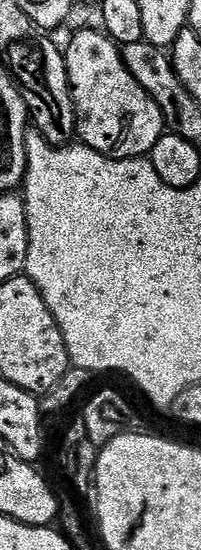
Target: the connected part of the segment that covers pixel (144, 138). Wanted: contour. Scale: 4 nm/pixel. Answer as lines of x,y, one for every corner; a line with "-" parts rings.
80,29
68,41
68,49
63,50
66,71
72,88
72,102
76,112
74,132
86,147
98,151
104,157
130,159
131,157
147,158
158,139
166,132
164,116
154,103
154,99
144,90
142,83
130,75
124,62
121,46
117,45
107,33
96,29

